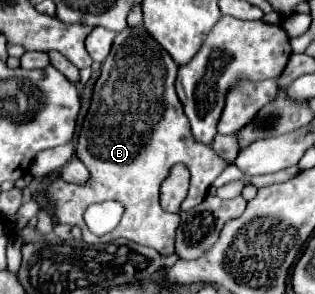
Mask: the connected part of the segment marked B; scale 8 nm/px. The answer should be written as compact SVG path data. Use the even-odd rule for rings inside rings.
M142 25L126 27L116 35L112 51L102 63L100 77L94 83L90 109L82 121L76 145L76 157L88 167L90 179L86 185L72 185L52 177L46 187L46 201L56 223L78 225L86 243L106 243L124 237L152 247L162 255L172 255L180 215L160 207L160 185L172 165L184 163L190 171L190 189L182 201L182 211L202 203L210 183L228 167L228 161L220 159L210 145L202 145L192 137L190 123L174 91L176 71L176 61L170 59L168 51L164 51ZM106 199L122 203L124 215L116 229L98 237L86 227L82 213L90 203Z

